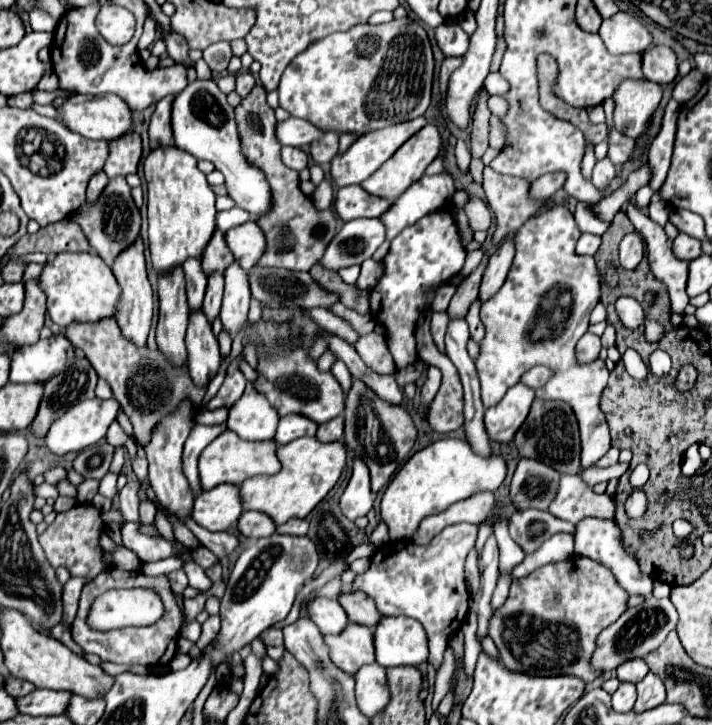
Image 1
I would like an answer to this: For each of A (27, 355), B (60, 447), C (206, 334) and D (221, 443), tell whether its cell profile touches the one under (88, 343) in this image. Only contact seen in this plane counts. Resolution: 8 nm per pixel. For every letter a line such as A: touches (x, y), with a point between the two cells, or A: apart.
A: touches (69, 341)
B: touches (117, 401)
C: touches (192, 381)
D: apart

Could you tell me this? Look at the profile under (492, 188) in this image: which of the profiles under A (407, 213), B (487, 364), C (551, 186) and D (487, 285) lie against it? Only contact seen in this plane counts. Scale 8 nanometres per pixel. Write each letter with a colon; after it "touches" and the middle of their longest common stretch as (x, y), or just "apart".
A: apart
B: touches (528, 219)
C: touches (530, 195)
D: touches (503, 240)

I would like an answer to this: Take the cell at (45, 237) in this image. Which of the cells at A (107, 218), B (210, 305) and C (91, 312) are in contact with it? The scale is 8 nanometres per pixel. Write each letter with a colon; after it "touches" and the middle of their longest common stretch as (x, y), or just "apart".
A: touches (83, 232)
B: apart
C: touches (69, 251)

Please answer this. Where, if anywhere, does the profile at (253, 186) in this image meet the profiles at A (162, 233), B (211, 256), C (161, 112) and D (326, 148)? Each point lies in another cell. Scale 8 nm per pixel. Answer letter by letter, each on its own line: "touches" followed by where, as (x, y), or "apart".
A: touches (186, 151)
B: apart
C: touches (170, 121)
D: apart

